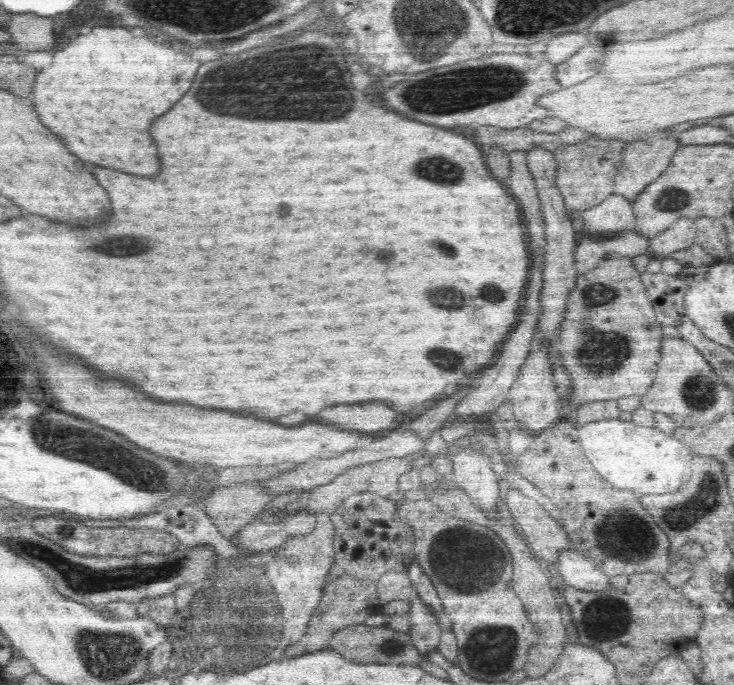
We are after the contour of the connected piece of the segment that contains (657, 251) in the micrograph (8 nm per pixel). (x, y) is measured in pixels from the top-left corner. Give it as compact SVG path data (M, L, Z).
M688 217L678 219L668 226L658 236L649 238L650 255L656 258L666 258L673 252L684 250L696 242L697 227L695 220Z

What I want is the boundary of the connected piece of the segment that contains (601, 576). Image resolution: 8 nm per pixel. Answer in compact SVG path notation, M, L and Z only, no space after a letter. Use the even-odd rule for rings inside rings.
M572 548L561 550L551 573L556 581L586 592L604 592L610 590L610 578L602 572L599 565Z

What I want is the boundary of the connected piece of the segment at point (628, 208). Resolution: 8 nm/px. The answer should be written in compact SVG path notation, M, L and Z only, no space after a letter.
M612 194L598 206L578 214L574 221L578 229L585 232L610 236L633 226L635 214L629 200L619 194Z

